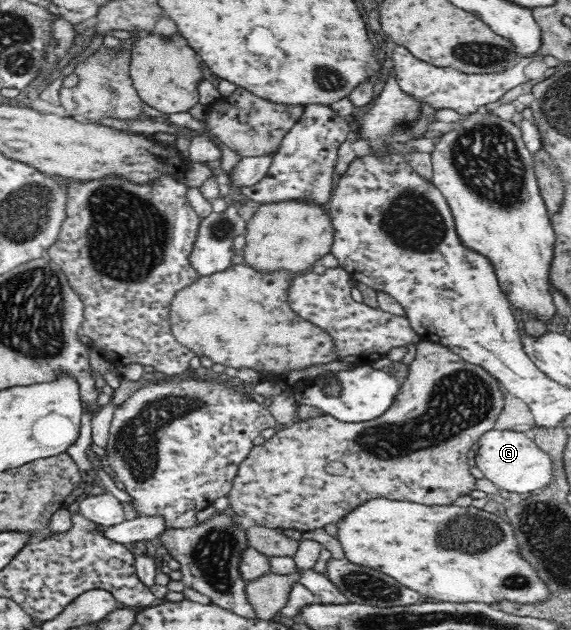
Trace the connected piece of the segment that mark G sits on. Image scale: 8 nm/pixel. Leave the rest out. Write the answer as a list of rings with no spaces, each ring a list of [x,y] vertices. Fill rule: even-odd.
[[[512,429],[486,431],[477,440],[471,456],[476,461],[476,467],[482,471],[486,479],[492,481],[498,490],[505,490],[508,493],[520,495],[542,490],[552,479],[550,457],[523,432]]]

